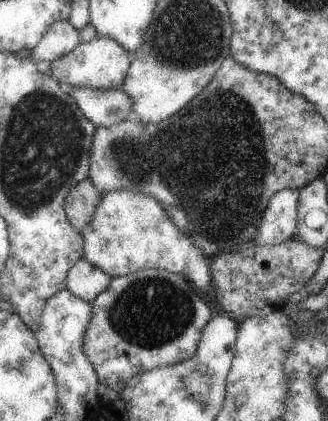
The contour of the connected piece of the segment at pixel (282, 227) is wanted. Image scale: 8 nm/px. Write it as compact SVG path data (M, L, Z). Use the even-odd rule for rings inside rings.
M286 188L275 193L261 216L252 243L256 246L274 245L296 237L298 202L298 188Z

